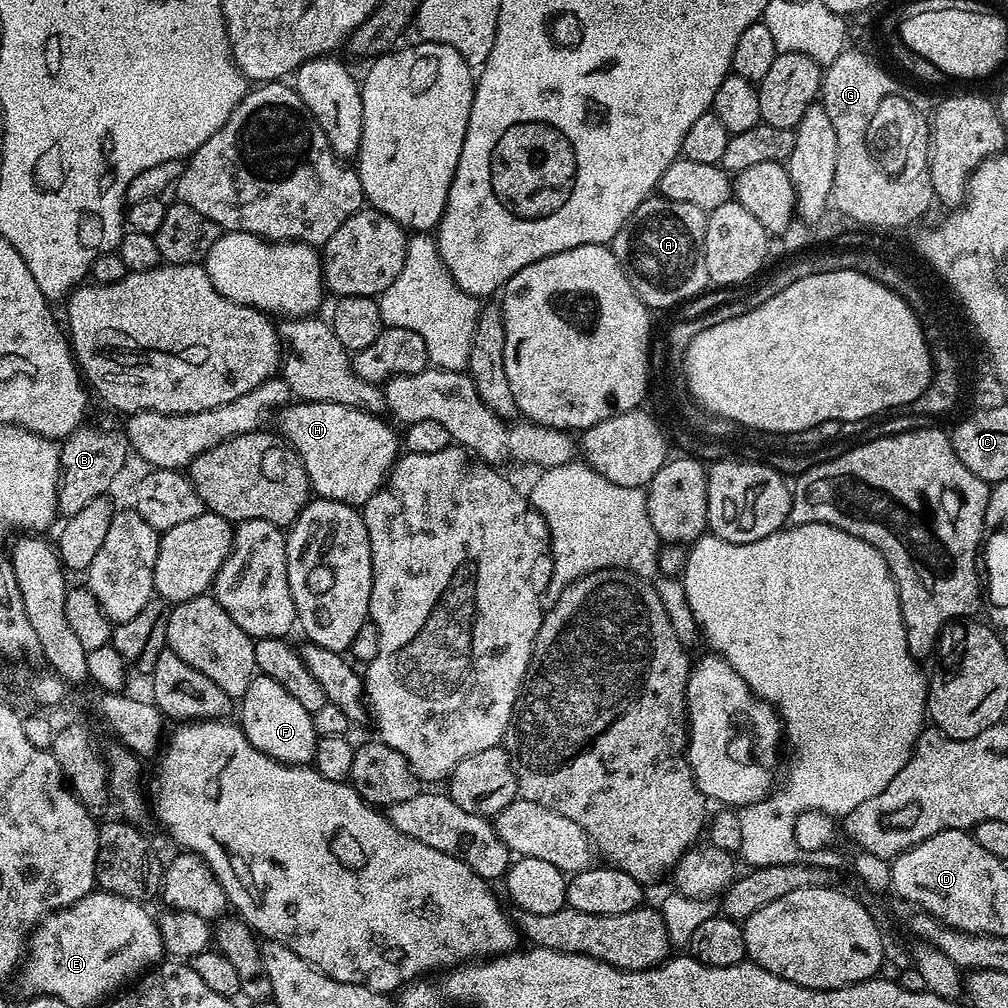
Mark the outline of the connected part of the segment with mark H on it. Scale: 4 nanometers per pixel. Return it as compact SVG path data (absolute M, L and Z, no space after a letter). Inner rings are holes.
M306 400L285 404L275 413L274 424L276 420L275 427L279 435L283 436L284 441L302 458L308 475L308 487L317 497L362 506L383 486L384 481L388 479L388 473L392 471L393 464L402 452L401 437L384 419L383 415L375 416L334 402Z

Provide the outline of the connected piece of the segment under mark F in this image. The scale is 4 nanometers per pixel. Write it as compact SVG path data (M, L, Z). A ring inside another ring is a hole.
M257 675L239 701L238 712L239 708L238 723L244 730L244 736L262 754L274 758L279 764L307 765L311 761L318 739L312 713L306 711L290 694L286 694L278 682L269 676Z

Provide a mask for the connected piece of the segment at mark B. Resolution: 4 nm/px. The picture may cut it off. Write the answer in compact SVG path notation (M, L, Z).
M90 424L76 428L60 444L60 488L57 511L67 518L82 510L87 503L107 495L129 454L127 436L121 431L114 432Z

